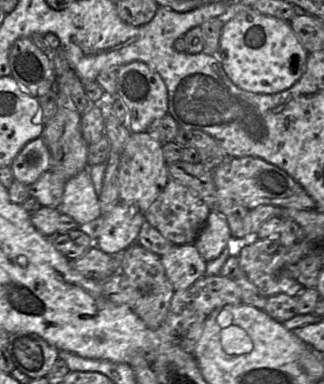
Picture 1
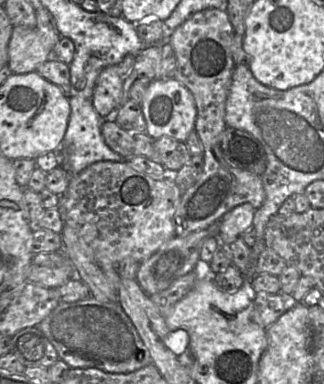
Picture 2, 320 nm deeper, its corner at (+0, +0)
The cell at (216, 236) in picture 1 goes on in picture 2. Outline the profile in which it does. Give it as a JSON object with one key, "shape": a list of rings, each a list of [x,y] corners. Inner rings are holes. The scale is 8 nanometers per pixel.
{"shape":[[[244,203],[224,214],[219,220],[217,236],[221,245],[232,243],[238,237],[241,237],[246,230],[253,228],[255,211],[253,205]]]}

